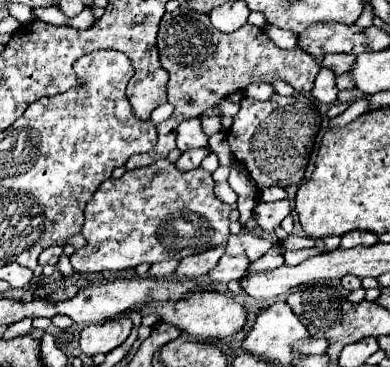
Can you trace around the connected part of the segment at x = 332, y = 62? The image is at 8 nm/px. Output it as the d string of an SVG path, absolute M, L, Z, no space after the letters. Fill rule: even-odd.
M329 53L321 59L321 67L327 67L335 73L347 73L349 67L353 65L353 55L345 55L345 53Z

